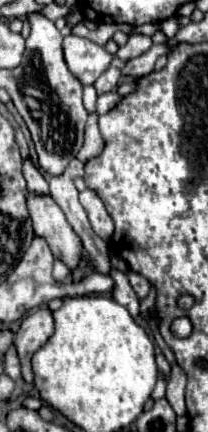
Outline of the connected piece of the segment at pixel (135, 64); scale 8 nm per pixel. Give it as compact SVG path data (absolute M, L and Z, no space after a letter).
M153 44L149 52L137 56L137 58L131 58L125 62L123 66L123 76L131 76L135 80L147 76L153 72L153 66L155 66L155 60L161 56L161 54L167 54L171 48L167 48L167 44Z

